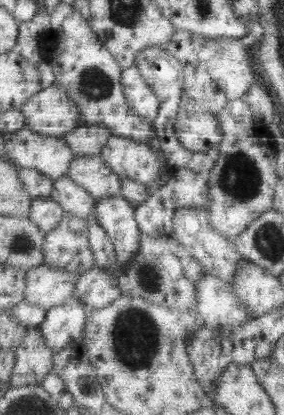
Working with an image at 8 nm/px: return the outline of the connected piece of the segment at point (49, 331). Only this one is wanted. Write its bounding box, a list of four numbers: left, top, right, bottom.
[39,295,90,351]

